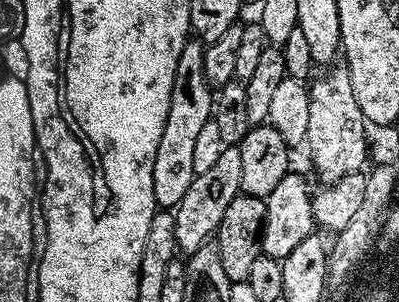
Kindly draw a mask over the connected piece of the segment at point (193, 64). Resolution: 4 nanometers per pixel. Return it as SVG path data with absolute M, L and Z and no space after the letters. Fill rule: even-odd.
M189 40L182 48L182 56L178 56L166 124L162 128L162 140L158 140L158 152L154 152L154 200L160 208L174 208L186 196L186 188L190 188L197 175L194 172L196 139L203 126L213 121L214 90L206 80L204 47L205 43L199 40Z

